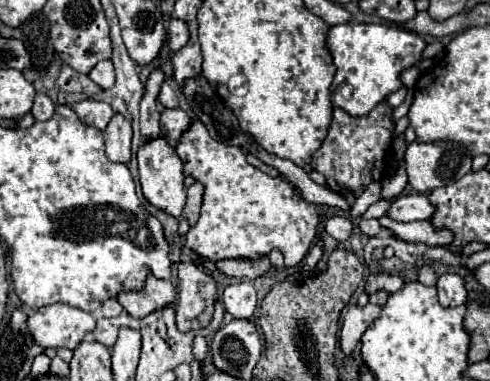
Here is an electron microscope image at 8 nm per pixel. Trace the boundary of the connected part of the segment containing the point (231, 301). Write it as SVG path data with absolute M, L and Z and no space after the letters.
M235 282L223 290L223 306L233 318L251 318L257 308L257 294L249 282Z

